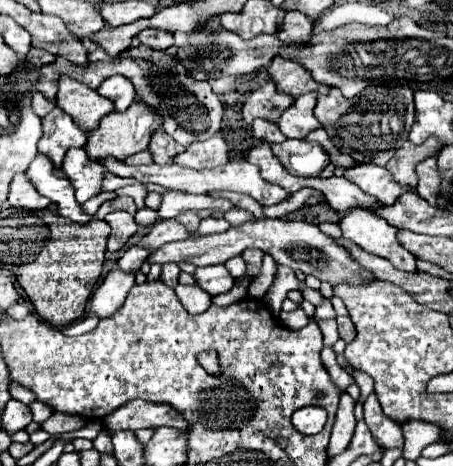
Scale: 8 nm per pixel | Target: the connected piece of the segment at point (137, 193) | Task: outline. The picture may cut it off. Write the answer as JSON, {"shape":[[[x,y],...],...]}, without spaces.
{"shape":[[[136,183],[134,185],[125,186],[121,189],[115,191],[117,196],[128,195],[133,198],[136,203],[137,209],[145,207],[145,198],[148,194],[148,191],[145,189],[145,186],[141,183]]]}

